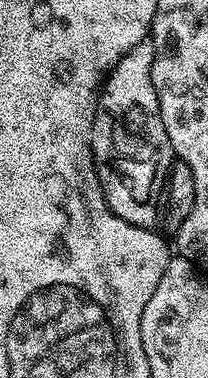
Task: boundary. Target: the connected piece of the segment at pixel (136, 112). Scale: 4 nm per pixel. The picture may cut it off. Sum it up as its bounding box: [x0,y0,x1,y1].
[90,39,172,229]

